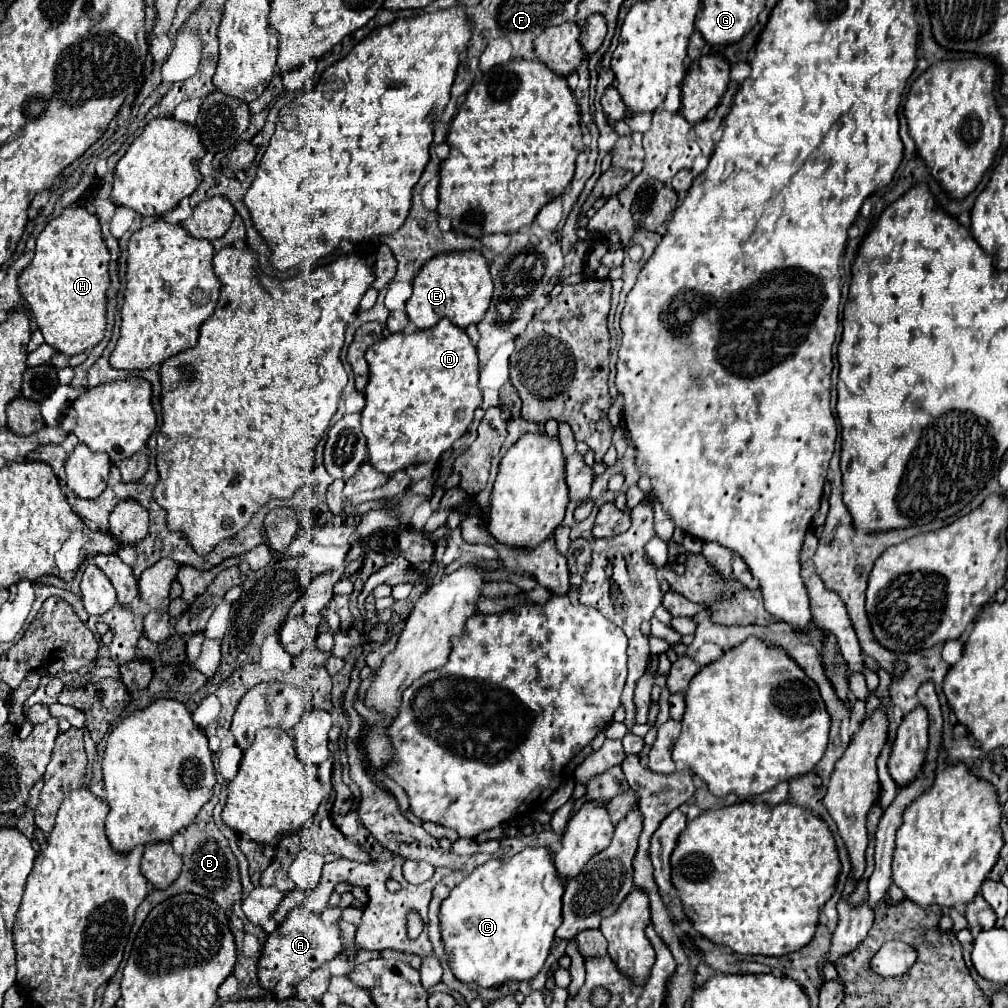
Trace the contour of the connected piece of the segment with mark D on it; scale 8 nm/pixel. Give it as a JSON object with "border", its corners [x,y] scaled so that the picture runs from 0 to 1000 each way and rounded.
{"border":[[[436,317],[426,327],[414,327],[410,331],[386,331],[378,339],[370,341],[362,353],[366,359],[366,381],[362,385],[358,425],[364,435],[366,458],[384,472],[414,458],[432,460],[438,450],[463,429],[469,409],[477,403],[477,387],[473,383],[475,357],[465,333],[445,317]]]}

